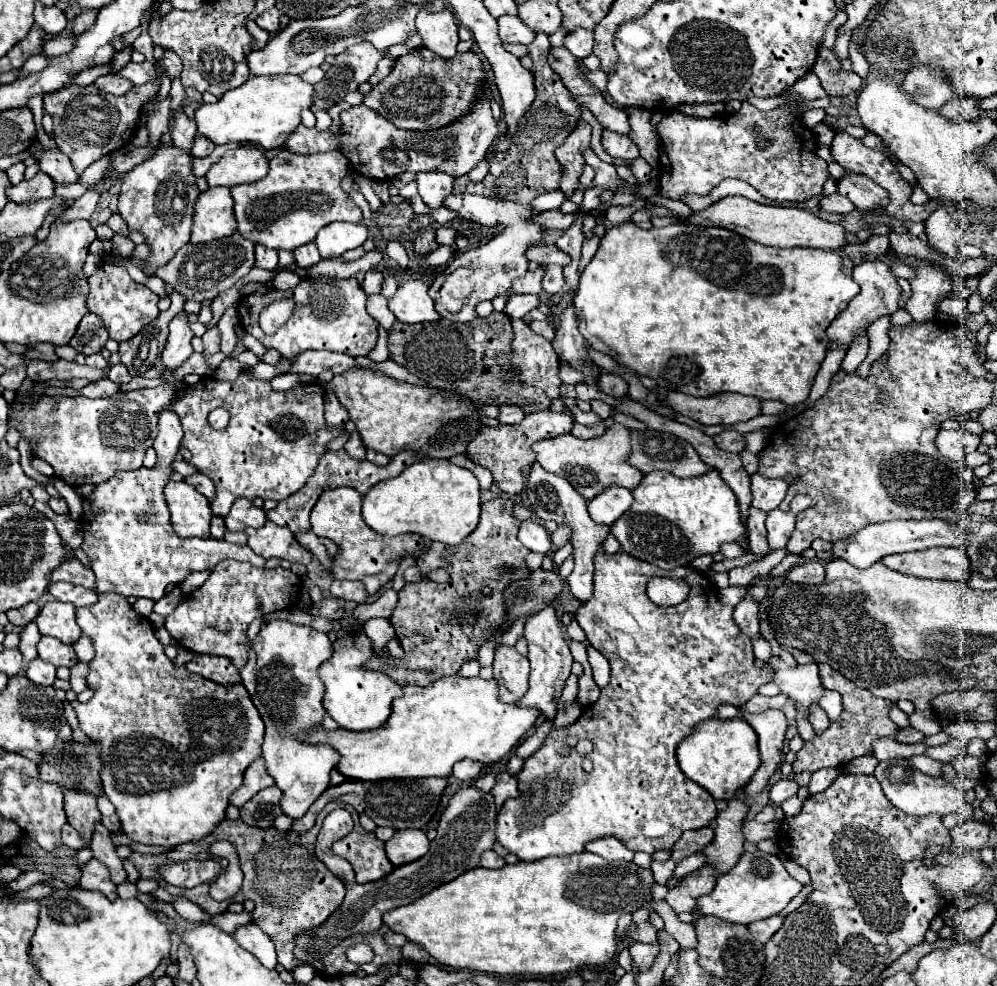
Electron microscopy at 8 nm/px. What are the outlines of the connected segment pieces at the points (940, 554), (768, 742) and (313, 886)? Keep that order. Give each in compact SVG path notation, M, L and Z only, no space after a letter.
M937 547L915 553L887 555L881 563L893 571L921 579L951 579L967 583L971 575L969 559L965 551L957 547Z
M765 709L761 713L743 711L743 719L759 735L761 765L755 771L755 775L751 777L749 785L745 787L747 795L753 797L765 789L769 777L781 763L781 749L783 749L783 739L785 739L785 731L787 731L787 719L777 709Z
M331 801L325 805L325 809L319 813L317 823L311 831L307 831L307 835L295 835L293 831L277 831L273 827L269 829L259 829L259 827L247 827L247 823L243 823L241 819L223 819L215 831L211 835L207 835L203 841L191 841L185 845L175 847L173 851L169 851L167 855L139 855L139 853L131 853L131 861L137 865L137 869L141 871L143 879L157 879L161 883L161 887L165 887L173 897L185 897L189 901L193 901L195 905L199 905L205 913L209 915L219 915L227 911L227 901L213 901L209 897L209 883L197 885L195 889L179 889L179 887L171 887L165 885L165 881L157 875L157 869L161 865L167 863L179 863L179 861L189 861L193 859L209 859L209 847L215 841L229 841L241 861L241 871L243 871L243 887L239 889L239 893L231 899L231 901L255 901L255 915L253 921L263 929L263 933L275 943L275 951L277 951L277 961L285 967L285 969L293 969L299 963L295 963L293 957L293 937L297 931L305 931L311 927L319 927L319 923L323 923L343 901L345 897L345 885L315 857L315 837L319 833L319 823L323 823L323 819L329 815L329 811L333 809L347 809L353 817L353 821L359 821L359 813L341 801Z

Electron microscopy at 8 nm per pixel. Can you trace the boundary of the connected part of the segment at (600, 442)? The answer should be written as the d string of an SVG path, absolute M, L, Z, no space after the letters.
M619 423L611 425L601 437L577 439L575 435L567 433L567 435L559 435L555 439L543 439L531 445L543 469L559 477L565 477L587 501L591 501L595 495L599 495L599 491L603 491L609 485L621 485L627 489L637 487L643 473L635 471L635 467L627 463L627 455L631 451L629 447L631 447L629 431Z

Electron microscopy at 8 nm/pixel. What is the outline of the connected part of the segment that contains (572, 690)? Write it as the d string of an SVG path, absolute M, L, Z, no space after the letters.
M570 675L565 683L563 693L557 704L557 711L565 709L570 705L577 697L578 693L578 677L576 675Z

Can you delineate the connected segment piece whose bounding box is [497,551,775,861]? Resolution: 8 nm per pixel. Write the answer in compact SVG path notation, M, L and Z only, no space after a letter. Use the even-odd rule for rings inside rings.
M623 551L615 555L599 553L595 559L593 595L577 609L575 619L589 643L611 663L611 681L601 689L597 703L585 707L573 725L553 727L541 749L523 761L521 771L515 775L519 797L507 799L497 815L497 841L521 861L581 853L585 843L607 835L617 837L631 851L645 851L649 855L659 849L671 849L683 831L707 827L717 817L715 799L679 769L675 757L679 741L687 737L699 721L715 717L721 703L735 707L745 705L761 685L773 681L775 671L771 665L757 667L751 639L747 639L733 621L733 607L719 603L717 587L707 577L703 585L703 575L689 567L673 569L667 575L667 571L637 561ZM651 577L685 579L691 587L689 597L675 607L653 605L645 593ZM579 739L593 743L593 751L589 753L593 769L589 773L583 771L579 763L583 755L557 755L557 749L575 747Z

